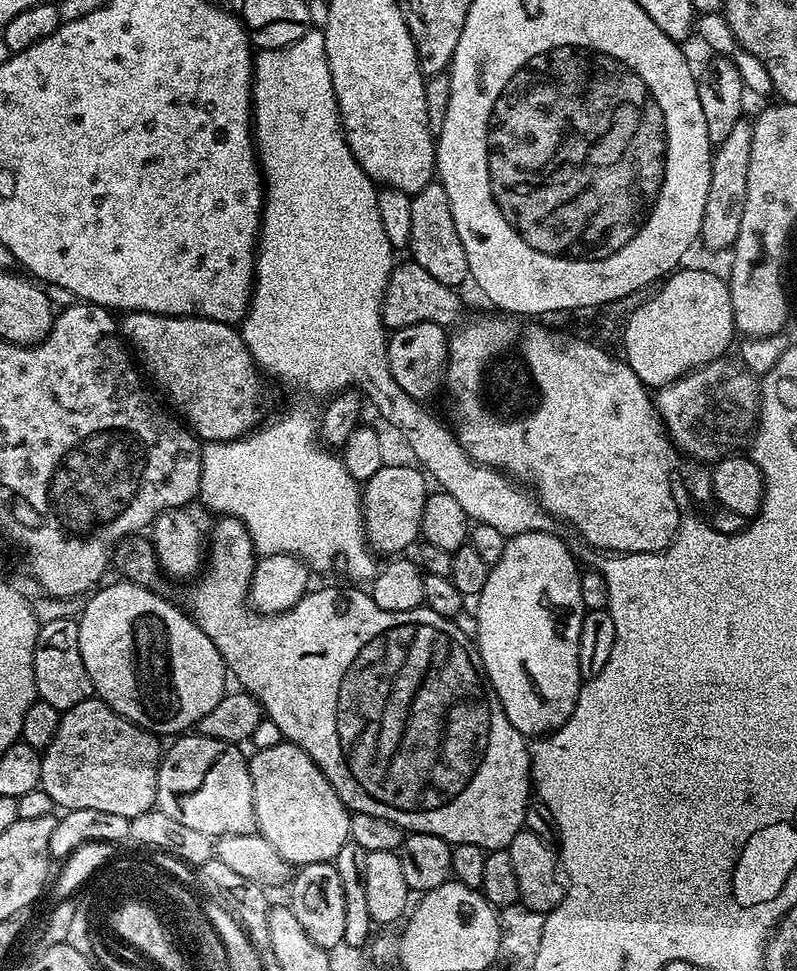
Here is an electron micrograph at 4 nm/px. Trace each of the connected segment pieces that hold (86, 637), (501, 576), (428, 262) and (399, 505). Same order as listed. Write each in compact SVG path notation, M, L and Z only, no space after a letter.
M131 582L123 583L105 583L103 586L97 587L83 601L83 603L85 602L84 613L78 616L78 650L82 650L82 666L86 666L86 674L90 674L92 691L105 704L111 706L119 716L125 716L130 722L134 722L140 728L144 728L157 737L165 738L164 736L168 736L167 738L172 738L177 734L187 733L189 730L195 729L200 720L206 718L206 714L210 714L210 710L214 710L214 706L218 706L218 702L226 694L226 687L224 688L224 676L226 680L224 660L220 657L220 652L214 646L214 642L210 642L210 638L206 638L206 634L202 634L202 630L193 622L192 617L183 607L175 608L170 601L163 600L156 592L151 592L153 590L151 587Z
M549 530L507 537L502 558L489 567L486 586L482 586L474 608L478 624L474 643L480 651L482 666L506 718L525 738L539 738L561 728L574 710L582 683L578 670L578 638L586 611L580 585L582 568L554 533Z
M439 182L428 184L412 196L408 248L414 263L422 266L426 274L438 278L438 282L459 289L460 283L469 279L466 250L462 250L462 238L458 238L454 214L450 214L450 198L446 198L446 190Z
M385 463L378 474L363 485L364 534L377 553L404 554L408 547L411 549L421 539L422 510L430 495L430 484L428 488L425 473L419 467L409 464Z

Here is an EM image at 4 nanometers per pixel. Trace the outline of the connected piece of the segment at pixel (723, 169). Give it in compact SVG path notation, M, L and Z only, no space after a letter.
M742 118L730 130L726 142L715 145L712 153L712 169L710 170L710 194L706 194L706 210L702 214L700 227L701 245L705 244L712 252L724 252L735 248L738 230L742 230L742 210L746 210L746 178L750 170L750 142L752 141L752 125L747 119Z

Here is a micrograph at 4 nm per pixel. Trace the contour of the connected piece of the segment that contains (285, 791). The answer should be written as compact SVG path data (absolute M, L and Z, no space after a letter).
M282 742L278 746L270 746L270 750L253 751L248 760L250 782L254 786L254 818L256 831L286 858L293 866L303 866L314 862L335 861L338 850L348 841L350 834L350 813L342 798L330 786L330 782L318 770L316 765L298 746Z

